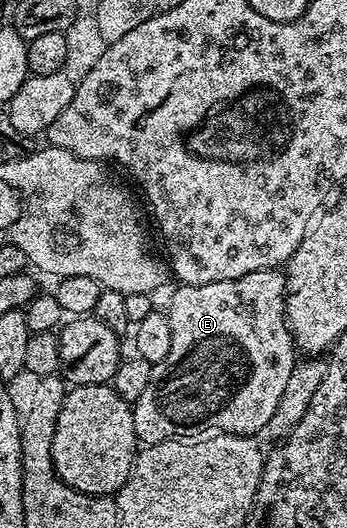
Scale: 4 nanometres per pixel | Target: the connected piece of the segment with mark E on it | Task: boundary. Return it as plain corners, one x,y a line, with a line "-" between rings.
274,268
246,273
241,275
241,279
178,286
179,290
171,297
171,309
166,310
169,325
173,327
173,344
169,346
169,355
165,355
165,359
161,359
161,363
151,366
149,387
145,387
141,399
137,399
133,403
135,436
144,446
156,445
172,439
195,439
200,435
210,434
212,431
259,435
266,430
269,419
273,419
273,411
277,411
277,403
281,399
282,393
285,392
285,386
289,384
289,375
297,360
295,336
291,334
291,327
287,323
287,283
286,276
278,268

